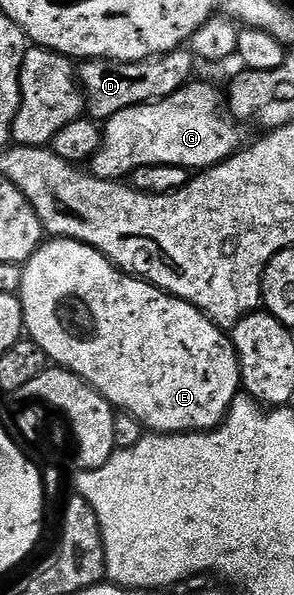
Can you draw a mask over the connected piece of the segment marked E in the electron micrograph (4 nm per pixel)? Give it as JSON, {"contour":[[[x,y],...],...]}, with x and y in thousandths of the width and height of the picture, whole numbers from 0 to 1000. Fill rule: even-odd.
{"contour":[[[184,398],[146,403],[143,413],[71,447],[78,476],[68,487],[75,509],[75,545],[99,571],[119,573],[156,592],[160,602],[187,615],[228,620],[286,637],[391,689],[442,694],[500,723],[527,728],[694,728],[755,713],[782,679],[813,666],[823,627],[810,622],[810,592],[796,588],[796,575],[731,546],[697,526],[680,524],[650,506],[629,506],[534,486],[493,469],[473,469],[388,445],[337,418],[293,412],[279,405],[252,405],[238,398]]]}

